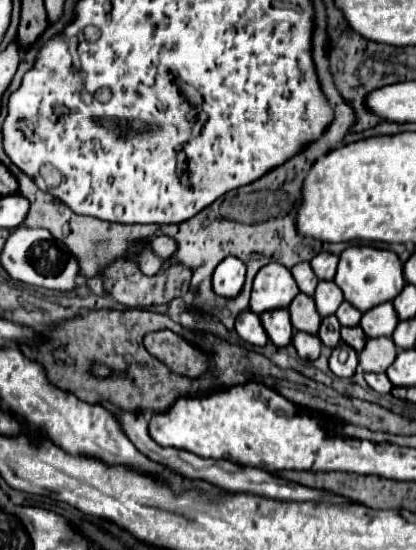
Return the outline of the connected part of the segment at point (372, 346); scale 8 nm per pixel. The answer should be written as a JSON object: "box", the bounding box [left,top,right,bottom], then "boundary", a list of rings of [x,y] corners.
{"box":[359,338,397,372],"boundary":[[[369,338],[363,352],[359,352],[359,364],[365,372],[385,372],[397,356],[397,348],[391,338]]]}

